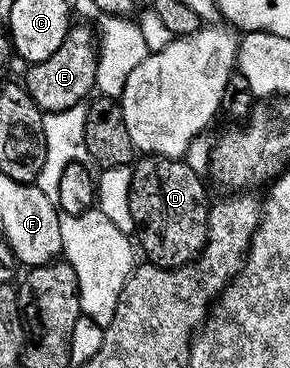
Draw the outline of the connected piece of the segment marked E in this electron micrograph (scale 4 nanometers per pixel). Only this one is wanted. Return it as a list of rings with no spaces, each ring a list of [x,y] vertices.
[[[89,25],[70,26],[63,45],[47,57],[47,61],[28,64],[28,71],[23,76],[23,86],[29,91],[35,105],[45,113],[62,111],[84,104],[96,88],[96,63],[98,56],[98,36]]]

